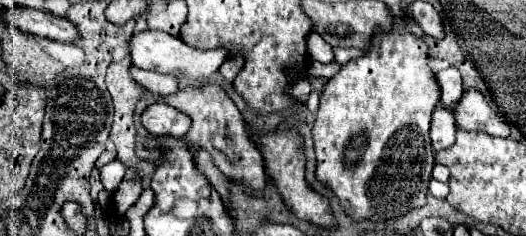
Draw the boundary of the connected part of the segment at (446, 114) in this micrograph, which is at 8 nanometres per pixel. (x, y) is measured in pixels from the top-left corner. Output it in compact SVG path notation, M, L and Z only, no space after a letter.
M438 105L432 113L432 127L430 127L432 149L442 151L442 149L448 149L450 145L454 145L454 133L456 133L454 115L448 109Z

